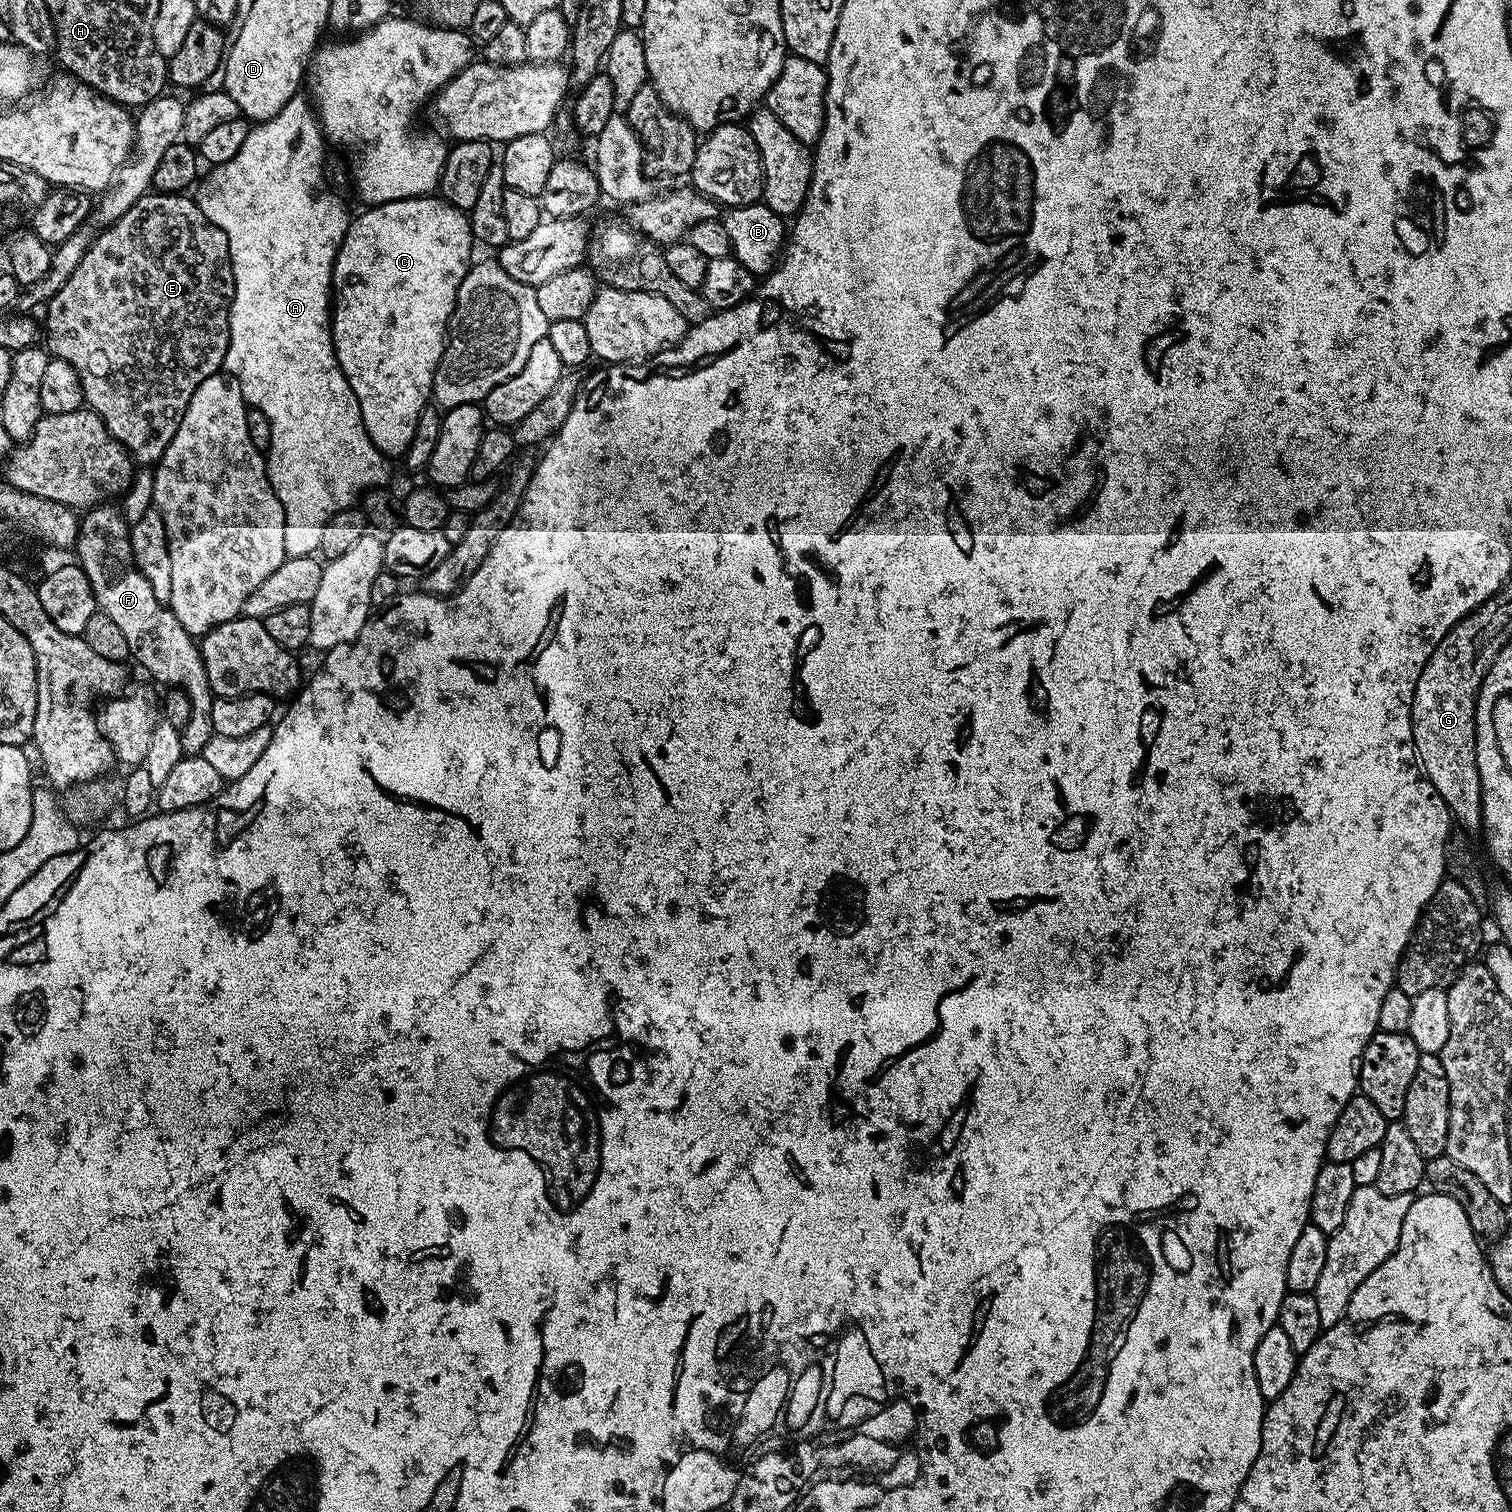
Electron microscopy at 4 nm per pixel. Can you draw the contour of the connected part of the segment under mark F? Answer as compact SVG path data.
M103 504L93 506L83 513L80 537L74 545L75 559L90 582L97 609L104 612L106 618L111 618L126 637L131 659L136 659L157 680L157 685L172 684L168 686L188 693L190 718L180 729L182 750L186 756L199 756L214 734L214 697L208 686L206 666L200 657L197 641L184 629L182 622L174 618L167 603L154 598L154 588L136 569L128 541L129 521L124 521L124 516L118 509Z

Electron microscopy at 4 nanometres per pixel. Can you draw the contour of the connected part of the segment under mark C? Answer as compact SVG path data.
M439 195L412 196L409 200L395 200L363 209L365 212L360 217L353 219L346 230L346 238L336 255L334 270L332 271L332 341L334 342L334 354L338 358L338 366L342 366L342 374L346 374L346 382L350 382L350 390L360 403L360 409L364 415L364 425L378 450L389 458L403 457L404 452L410 446L414 438L414 426L418 426L418 414L429 407L432 394L432 383L438 362L444 353L444 342L448 331L448 319L452 317L452 311L456 305L456 295L462 286L462 278L466 278L468 269L472 267L474 260L472 246L474 239L471 232L471 222L465 213L459 208L448 204Z

